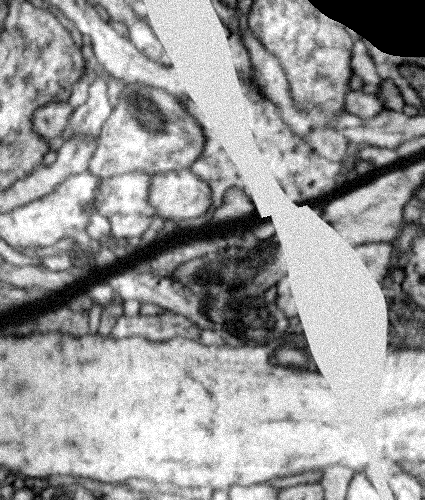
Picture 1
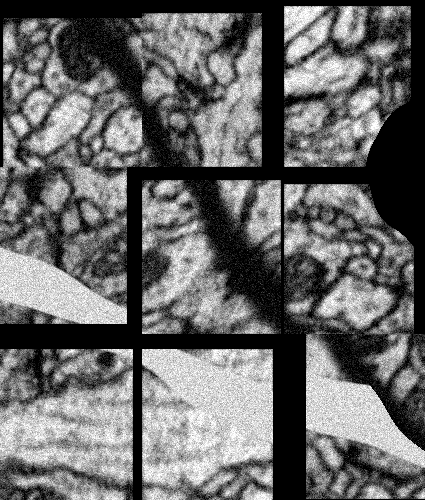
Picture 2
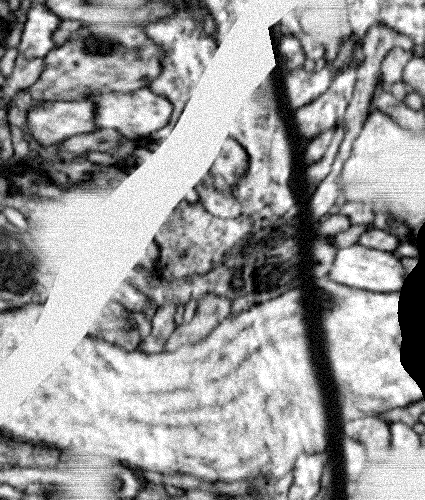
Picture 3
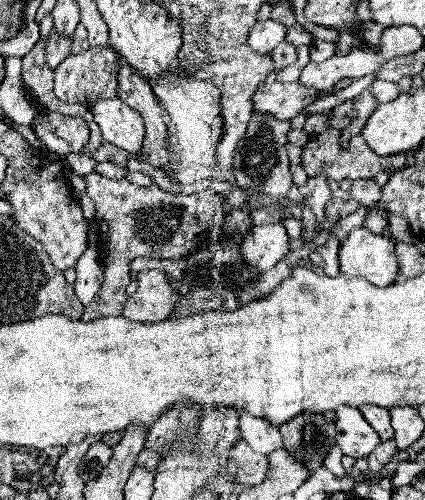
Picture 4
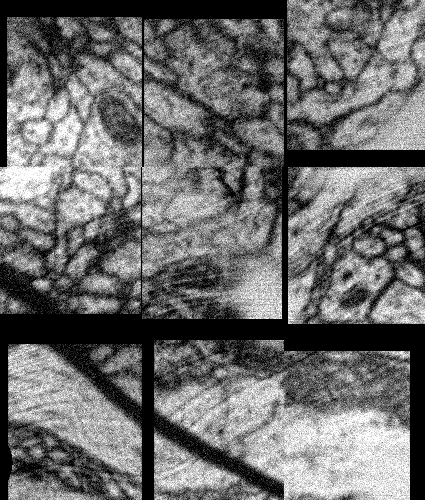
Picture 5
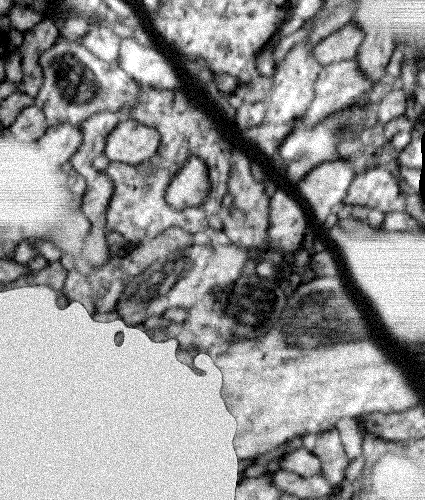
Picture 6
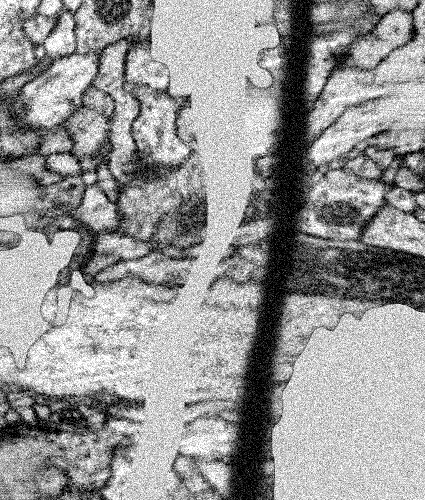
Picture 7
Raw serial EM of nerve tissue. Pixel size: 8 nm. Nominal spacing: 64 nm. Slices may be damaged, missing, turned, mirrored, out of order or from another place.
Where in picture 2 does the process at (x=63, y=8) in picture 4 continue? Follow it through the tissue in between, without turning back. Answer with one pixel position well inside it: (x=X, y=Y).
(x=37, y=106)

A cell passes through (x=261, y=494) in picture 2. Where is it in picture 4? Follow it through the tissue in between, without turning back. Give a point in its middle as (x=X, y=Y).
(x=264, y=438)

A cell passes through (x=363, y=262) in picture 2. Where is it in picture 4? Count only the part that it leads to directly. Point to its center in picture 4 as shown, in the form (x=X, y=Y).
(x=374, y=221)

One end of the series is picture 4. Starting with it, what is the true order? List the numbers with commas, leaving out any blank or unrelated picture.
4, 3, 1, 5, 7, 6, 2

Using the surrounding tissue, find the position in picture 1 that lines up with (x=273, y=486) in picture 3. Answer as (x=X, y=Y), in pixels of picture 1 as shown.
(x=205, y=493)

